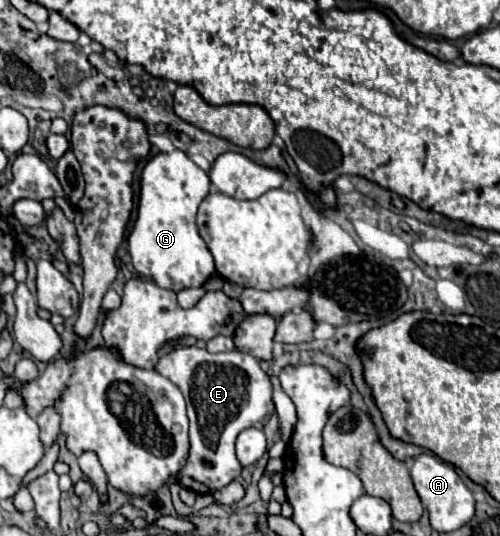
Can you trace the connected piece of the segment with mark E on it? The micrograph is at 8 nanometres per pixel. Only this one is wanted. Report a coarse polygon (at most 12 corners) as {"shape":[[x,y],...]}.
{"shape":[[176,343],[156,371],[188,405],[182,487],[240,477],[234,441],[274,411],[256,357]]}

